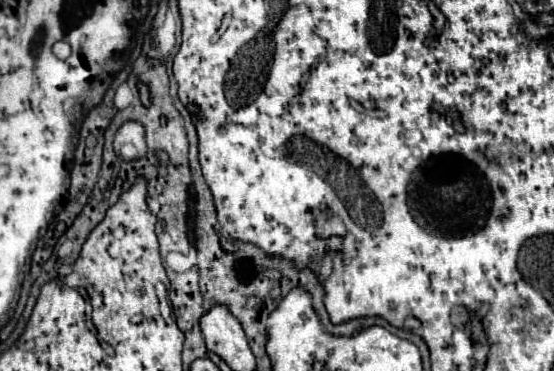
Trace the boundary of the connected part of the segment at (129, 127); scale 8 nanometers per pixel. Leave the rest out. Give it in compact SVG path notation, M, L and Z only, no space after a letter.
M127 121L121 125L121 129L115 135L115 151L121 149L121 145L125 143L133 143L139 149L139 155L147 153L147 145L145 145L145 129L141 123L137 121Z

